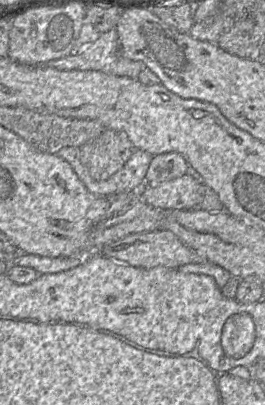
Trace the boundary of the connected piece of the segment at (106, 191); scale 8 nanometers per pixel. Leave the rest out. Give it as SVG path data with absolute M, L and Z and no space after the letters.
M67 146L56 152L56 155L67 161L86 188L96 195L111 196L126 191L138 192L145 185L145 175L153 155L134 150L121 169L105 181L94 180L87 168L80 161L78 147Z

